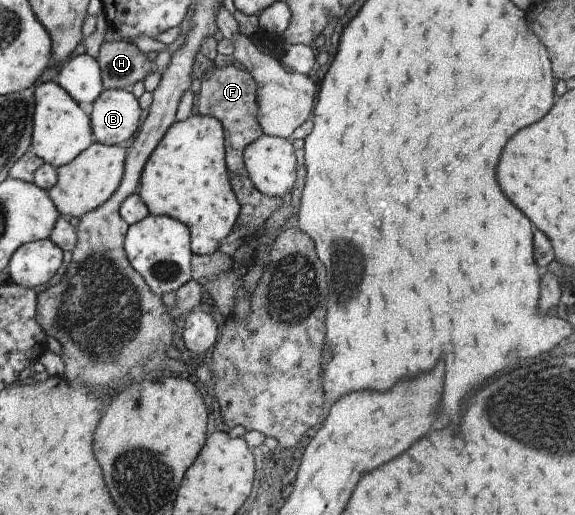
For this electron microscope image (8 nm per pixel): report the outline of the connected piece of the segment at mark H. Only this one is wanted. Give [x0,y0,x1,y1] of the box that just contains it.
[95,40,154,90]

